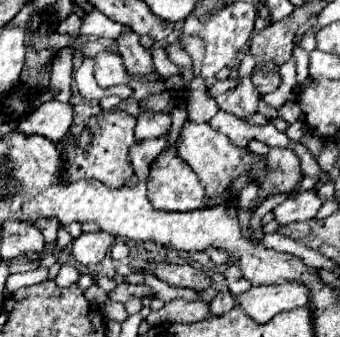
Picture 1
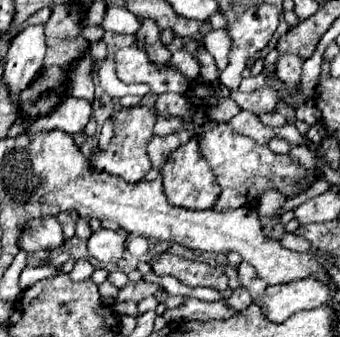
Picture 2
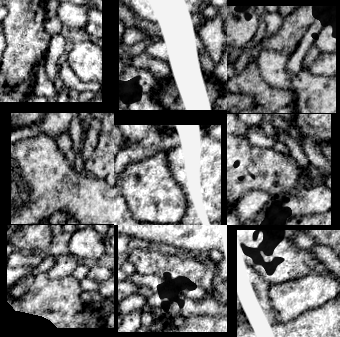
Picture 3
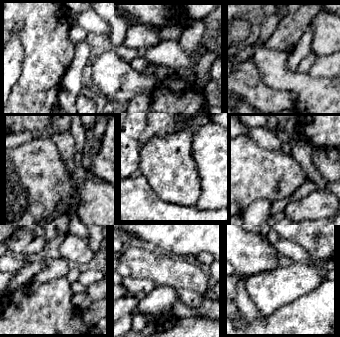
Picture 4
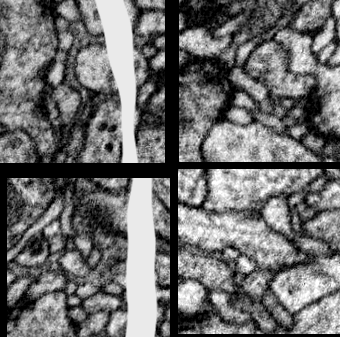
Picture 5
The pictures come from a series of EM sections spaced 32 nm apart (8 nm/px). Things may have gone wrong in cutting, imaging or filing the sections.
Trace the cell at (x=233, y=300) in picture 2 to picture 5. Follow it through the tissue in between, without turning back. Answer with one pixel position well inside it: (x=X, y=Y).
(x=256, y=284)

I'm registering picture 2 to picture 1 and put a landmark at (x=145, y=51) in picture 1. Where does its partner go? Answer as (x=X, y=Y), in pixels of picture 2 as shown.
(x=167, y=49)

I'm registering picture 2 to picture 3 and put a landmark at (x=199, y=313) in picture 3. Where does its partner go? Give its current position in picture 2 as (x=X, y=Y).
(x=215, y=317)

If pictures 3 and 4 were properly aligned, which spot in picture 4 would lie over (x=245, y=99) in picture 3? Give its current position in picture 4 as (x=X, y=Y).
(x=242, y=102)

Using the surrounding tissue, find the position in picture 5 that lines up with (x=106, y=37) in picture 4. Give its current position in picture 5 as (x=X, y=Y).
(x=86, y=29)

